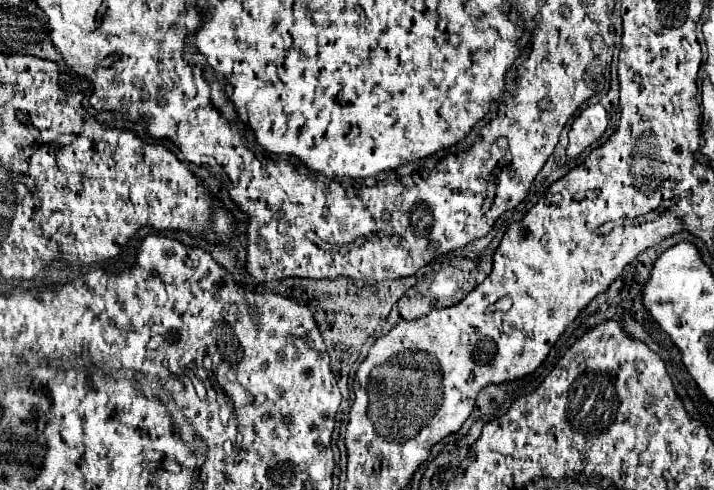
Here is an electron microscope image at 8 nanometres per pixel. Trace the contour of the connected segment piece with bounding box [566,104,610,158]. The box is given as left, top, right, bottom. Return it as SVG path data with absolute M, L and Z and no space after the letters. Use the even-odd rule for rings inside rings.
M602 104L588 106L580 112L570 128L570 144L568 144L568 158L578 158L590 144L594 144L608 128L609 115Z

